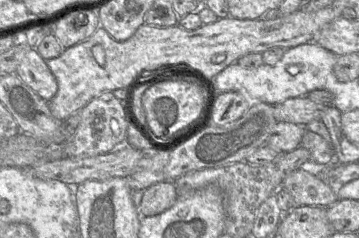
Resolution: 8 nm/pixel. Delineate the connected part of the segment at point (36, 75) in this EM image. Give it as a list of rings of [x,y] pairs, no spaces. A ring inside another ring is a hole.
[[[30,49],[20,62],[17,76],[43,99],[50,101],[58,91],[58,83],[46,60],[36,49]]]

